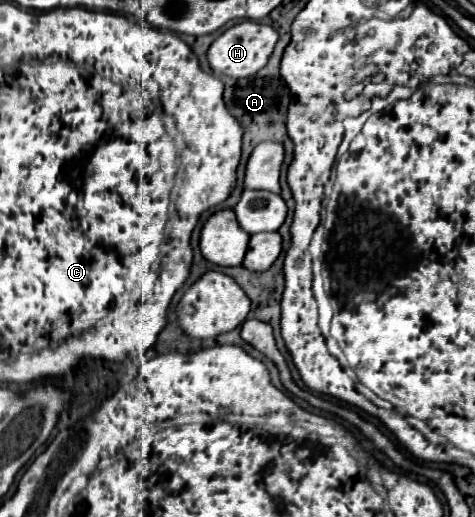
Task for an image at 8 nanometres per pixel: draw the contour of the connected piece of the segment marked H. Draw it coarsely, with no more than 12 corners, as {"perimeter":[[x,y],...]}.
{"perimeter":[[260,21],[226,29],[206,53],[216,75],[250,77],[278,33]]}

